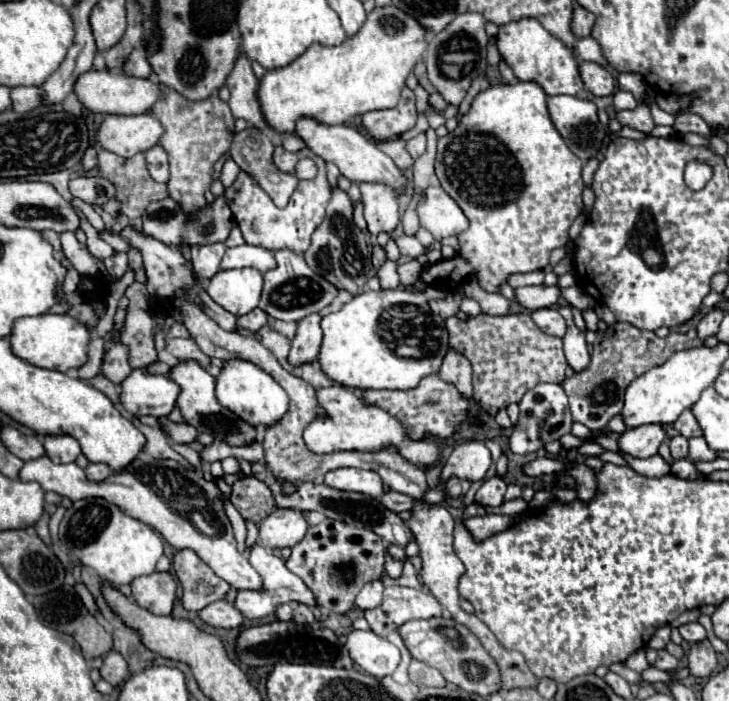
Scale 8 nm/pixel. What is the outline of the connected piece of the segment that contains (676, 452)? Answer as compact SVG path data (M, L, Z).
M684 436L670 438L670 452L672 452L674 460L686 458L688 456L688 438L684 438Z

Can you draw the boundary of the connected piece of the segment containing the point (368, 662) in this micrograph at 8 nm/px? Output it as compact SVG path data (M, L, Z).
M352 630L346 640L350 658L374 678L390 676L400 664L400 650L372 630Z

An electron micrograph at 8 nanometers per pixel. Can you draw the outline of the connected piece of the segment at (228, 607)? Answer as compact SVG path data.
M226 600L212 602L212 606L206 606L198 614L206 624L210 624L214 628L240 628L246 620L244 614Z

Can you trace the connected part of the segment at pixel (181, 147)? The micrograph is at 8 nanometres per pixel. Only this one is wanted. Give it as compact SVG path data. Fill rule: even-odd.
M164 88L164 98L156 102L152 114L166 128L160 138L160 146L168 152L170 158L170 180L168 194L172 200L180 204L186 214L196 214L206 206L204 192L210 188L210 168L212 164L228 152L234 136L234 116L224 100L216 96L208 96L206 100L188 100L182 94Z

